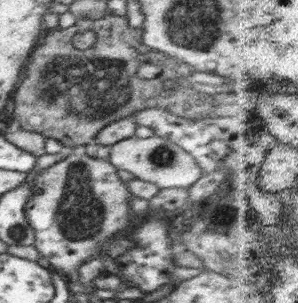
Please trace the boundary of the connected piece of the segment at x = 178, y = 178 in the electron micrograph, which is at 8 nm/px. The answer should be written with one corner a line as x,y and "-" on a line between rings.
156,135
139,138
133,136
110,145
108,161
119,170
127,170
137,179
150,182
162,188
187,188
193,186
203,175
195,158
169,139

